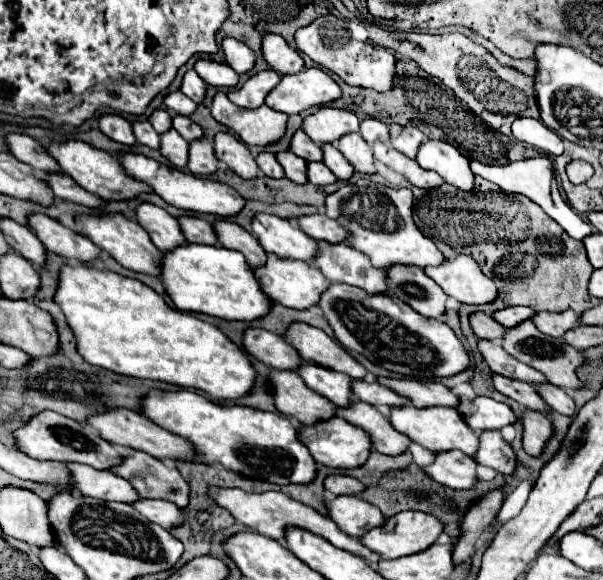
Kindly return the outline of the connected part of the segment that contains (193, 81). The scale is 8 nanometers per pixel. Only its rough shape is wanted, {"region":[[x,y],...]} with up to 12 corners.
{"region":[[194,70],[182,78],[180,90],[200,104],[206,82]]}

